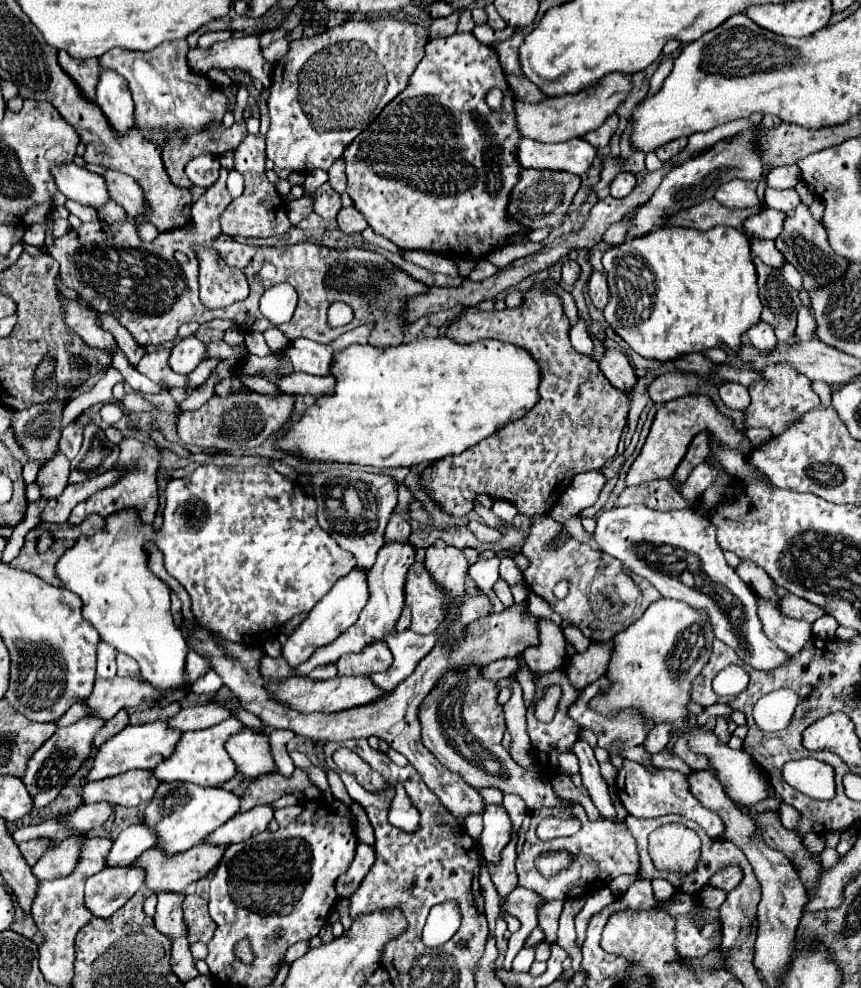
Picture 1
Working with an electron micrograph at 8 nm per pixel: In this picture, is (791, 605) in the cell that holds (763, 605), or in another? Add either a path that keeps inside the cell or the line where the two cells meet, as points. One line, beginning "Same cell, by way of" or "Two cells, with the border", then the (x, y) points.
Two cells, with the border (778, 602), (781, 612), (784, 612), (791, 618), (804, 620), (812, 625)

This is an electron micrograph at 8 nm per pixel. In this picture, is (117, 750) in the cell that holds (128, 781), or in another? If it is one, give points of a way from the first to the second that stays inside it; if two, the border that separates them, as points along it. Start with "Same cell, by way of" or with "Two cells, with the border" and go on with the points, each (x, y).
Two cells, with the border (88, 781), (102, 780), (105, 778), (110, 778), (111, 776), (118, 776), (121, 775), (123, 772), (128, 772), (129, 770), (134, 769), (153, 769)

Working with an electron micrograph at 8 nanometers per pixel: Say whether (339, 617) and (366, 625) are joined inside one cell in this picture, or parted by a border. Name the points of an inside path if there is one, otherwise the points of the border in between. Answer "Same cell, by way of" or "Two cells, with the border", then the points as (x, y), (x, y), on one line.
Two cells, with the border (306, 661), (319, 648), (332, 644), (343, 632), (347, 631), (347, 628), (353, 626), (359, 619), (360, 613), (367, 605), (370, 596), (366, 571)

